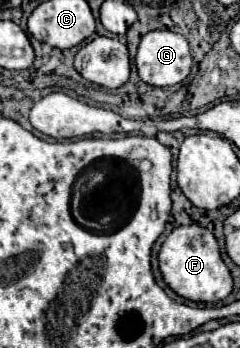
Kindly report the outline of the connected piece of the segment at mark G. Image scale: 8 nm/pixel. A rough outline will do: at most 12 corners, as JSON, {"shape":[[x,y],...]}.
{"shape":[[143,35],[135,65],[153,87],[181,83],[193,67],[187,39]]}

